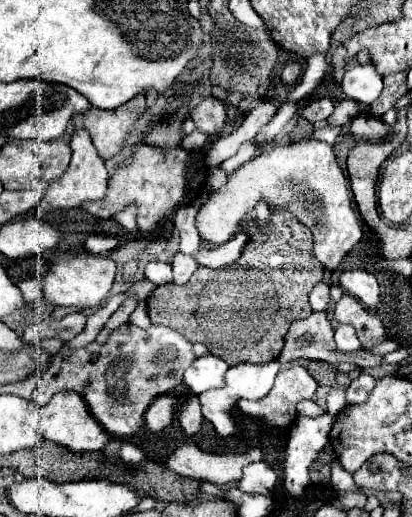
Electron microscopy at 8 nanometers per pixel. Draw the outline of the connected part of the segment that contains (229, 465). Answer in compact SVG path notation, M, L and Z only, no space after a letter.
M181 445L169 459L167 467L181 477L209 481L221 487L237 485L241 481L241 469L253 461L261 461L261 451L251 449L243 455L217 455L205 453L197 445Z

